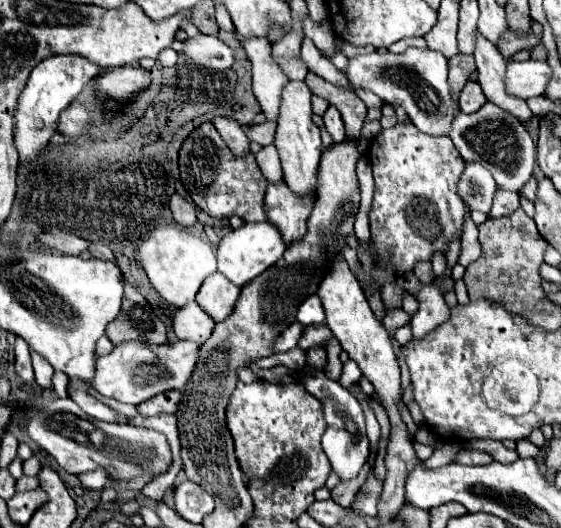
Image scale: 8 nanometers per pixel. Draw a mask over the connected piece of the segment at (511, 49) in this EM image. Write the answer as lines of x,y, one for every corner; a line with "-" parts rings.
510,30
510,32
506,32
506,34
502,36
502,40
500,40
500,44
498,44
498,50
504,54
506,60
510,60
510,56
512,56
514,52
518,52
518,50
522,50
522,48
534,48
540,43
541,39
534,34
529,34
528,38
518,38
518,36

